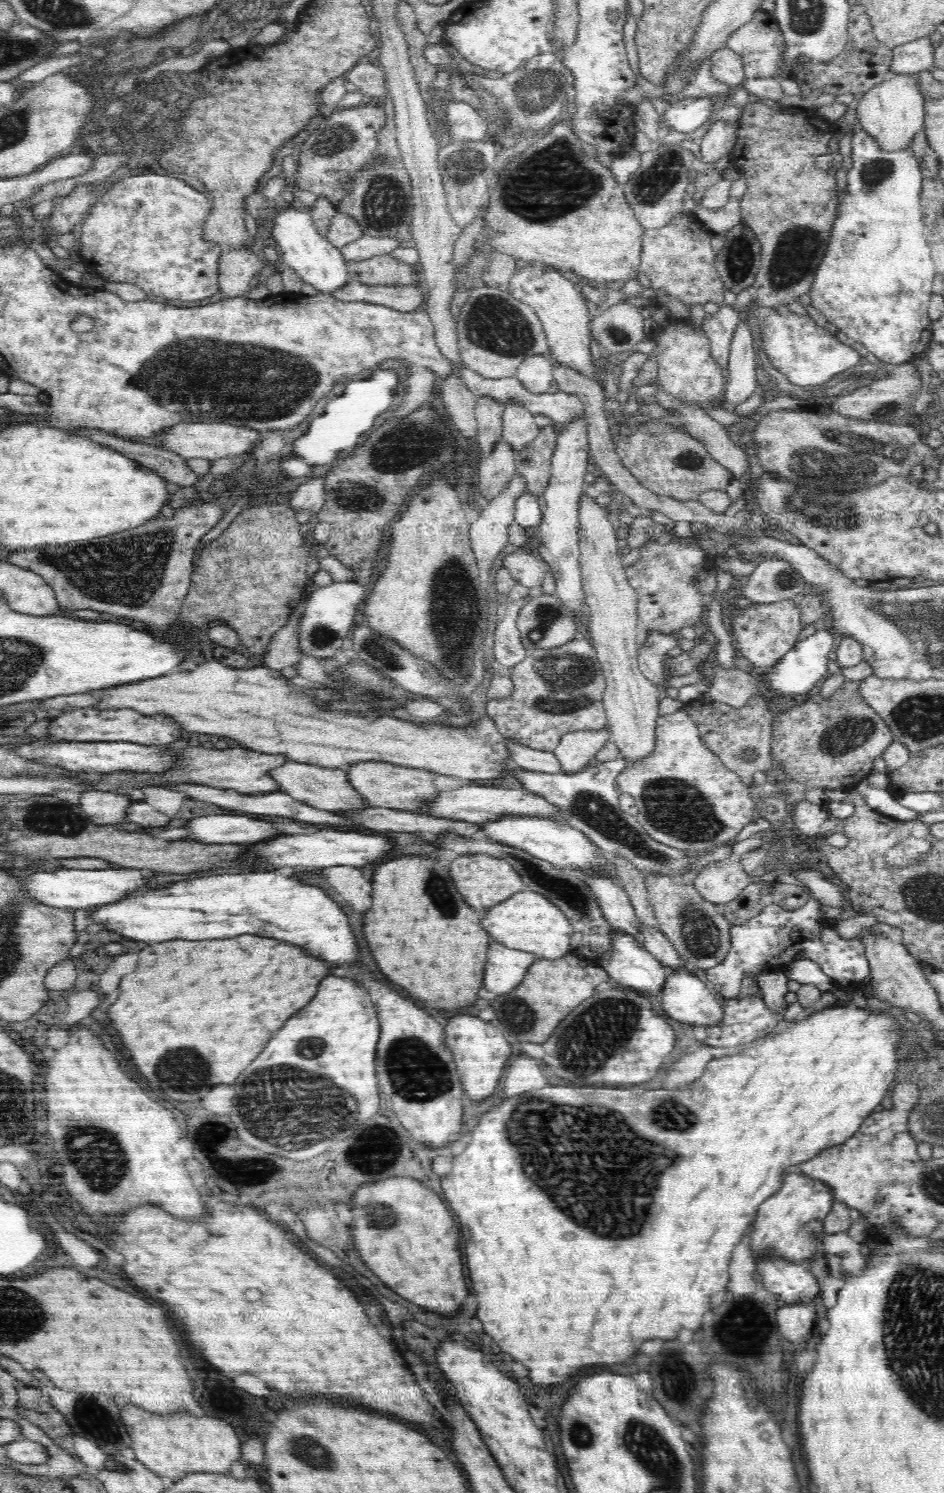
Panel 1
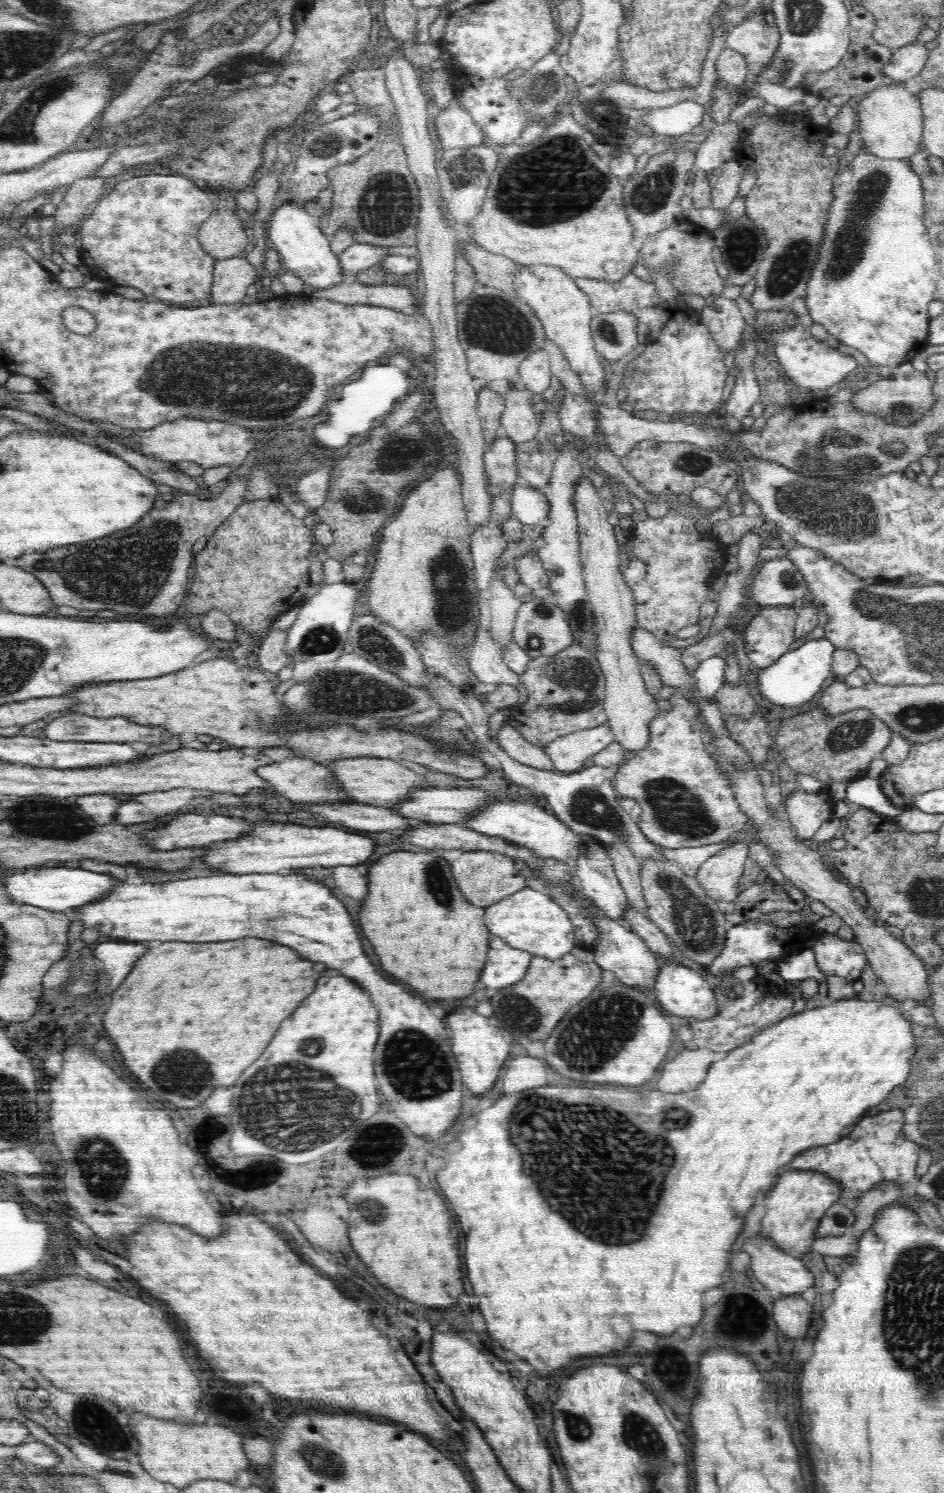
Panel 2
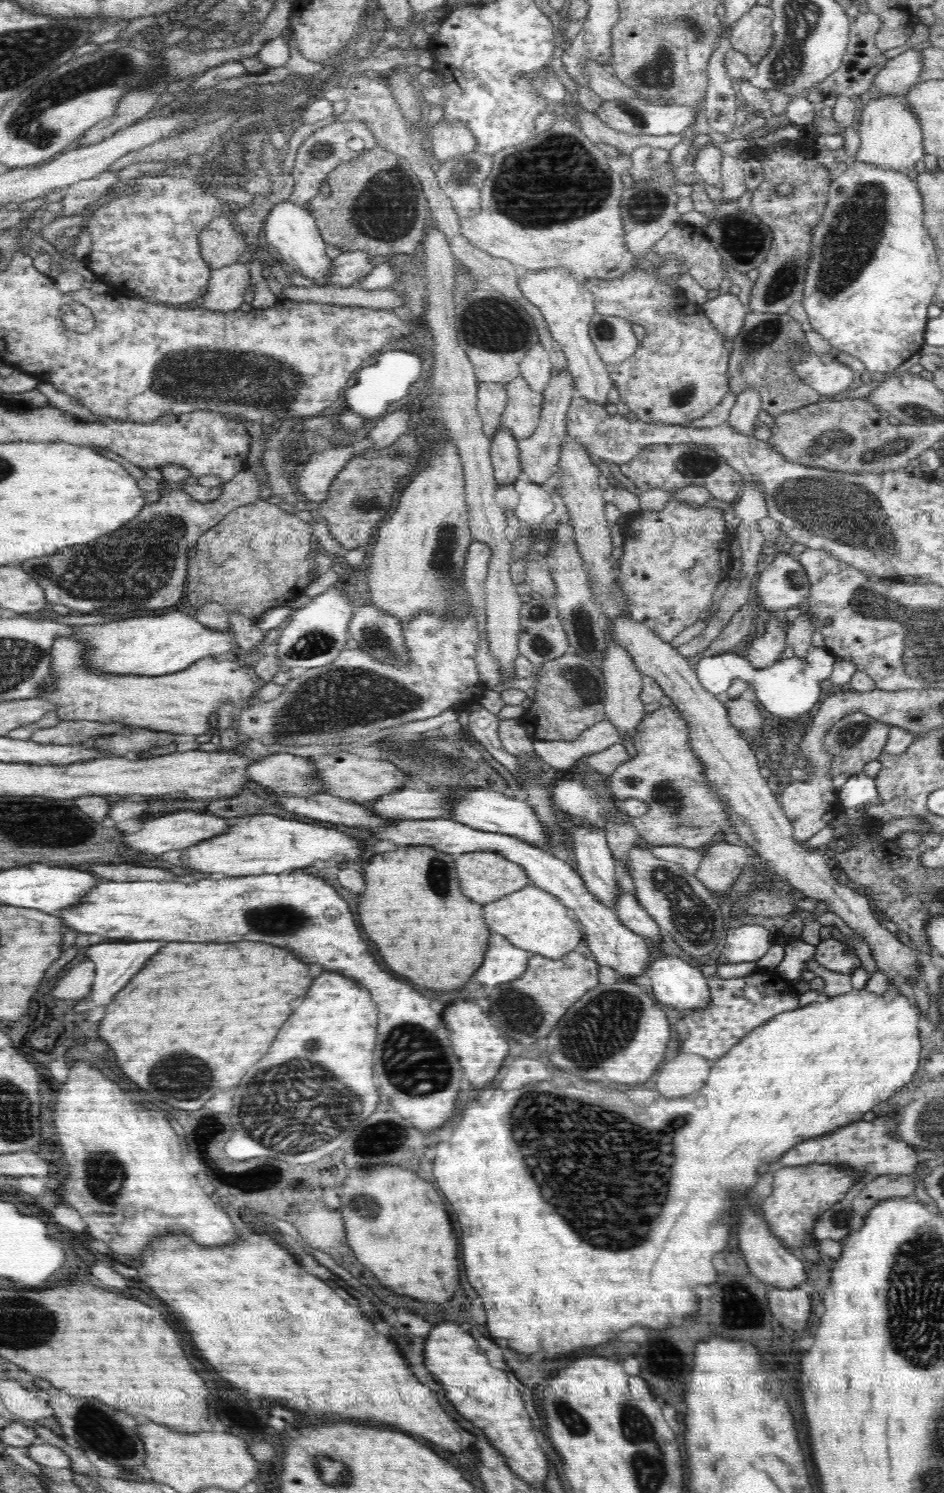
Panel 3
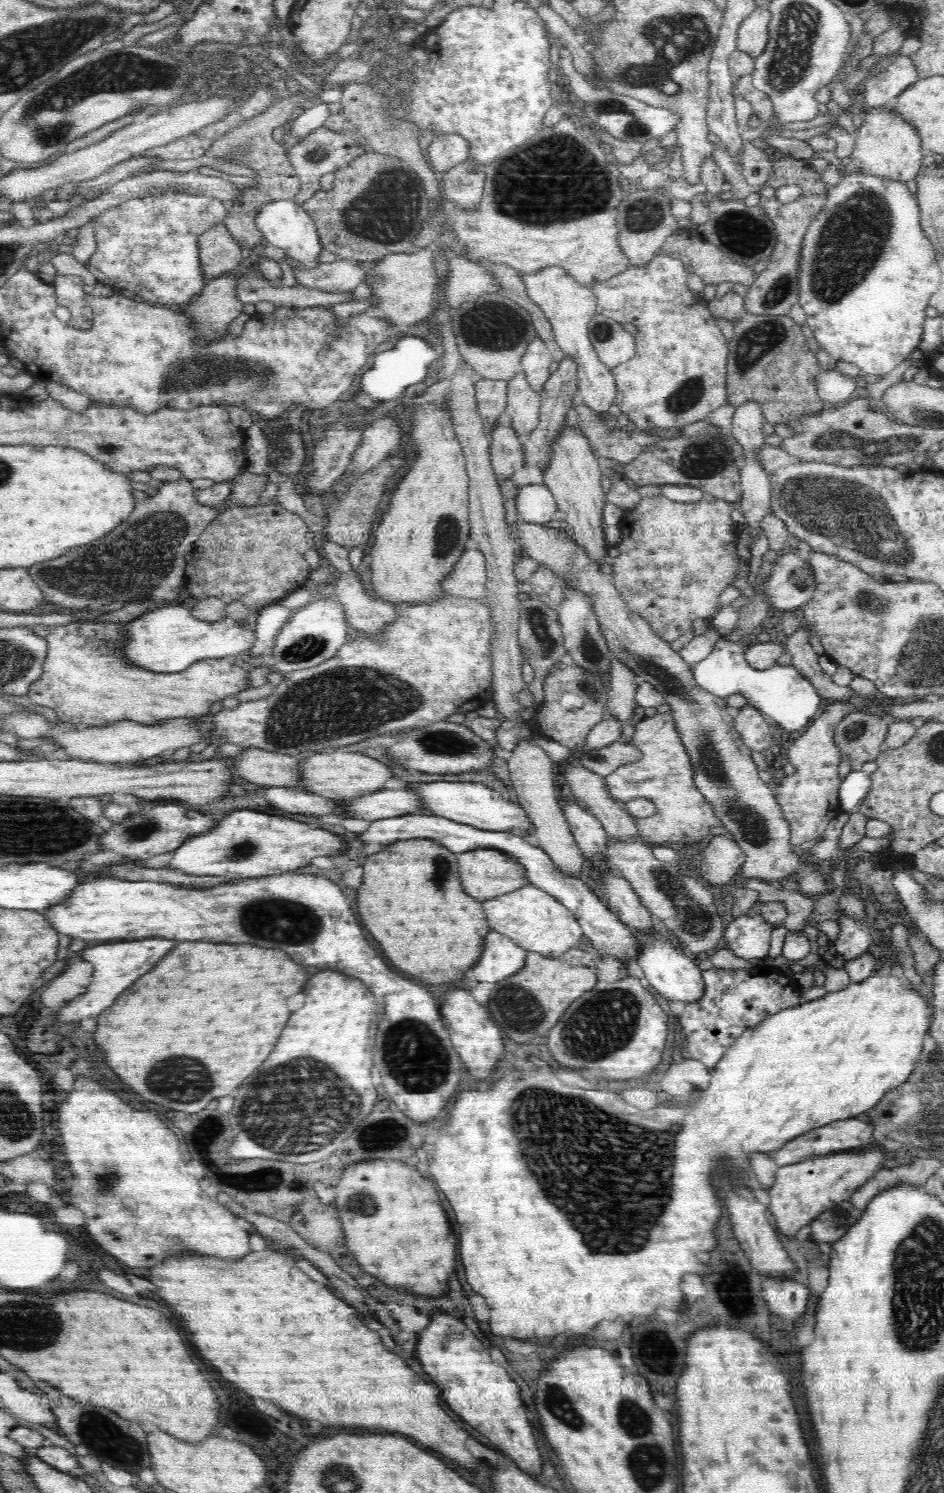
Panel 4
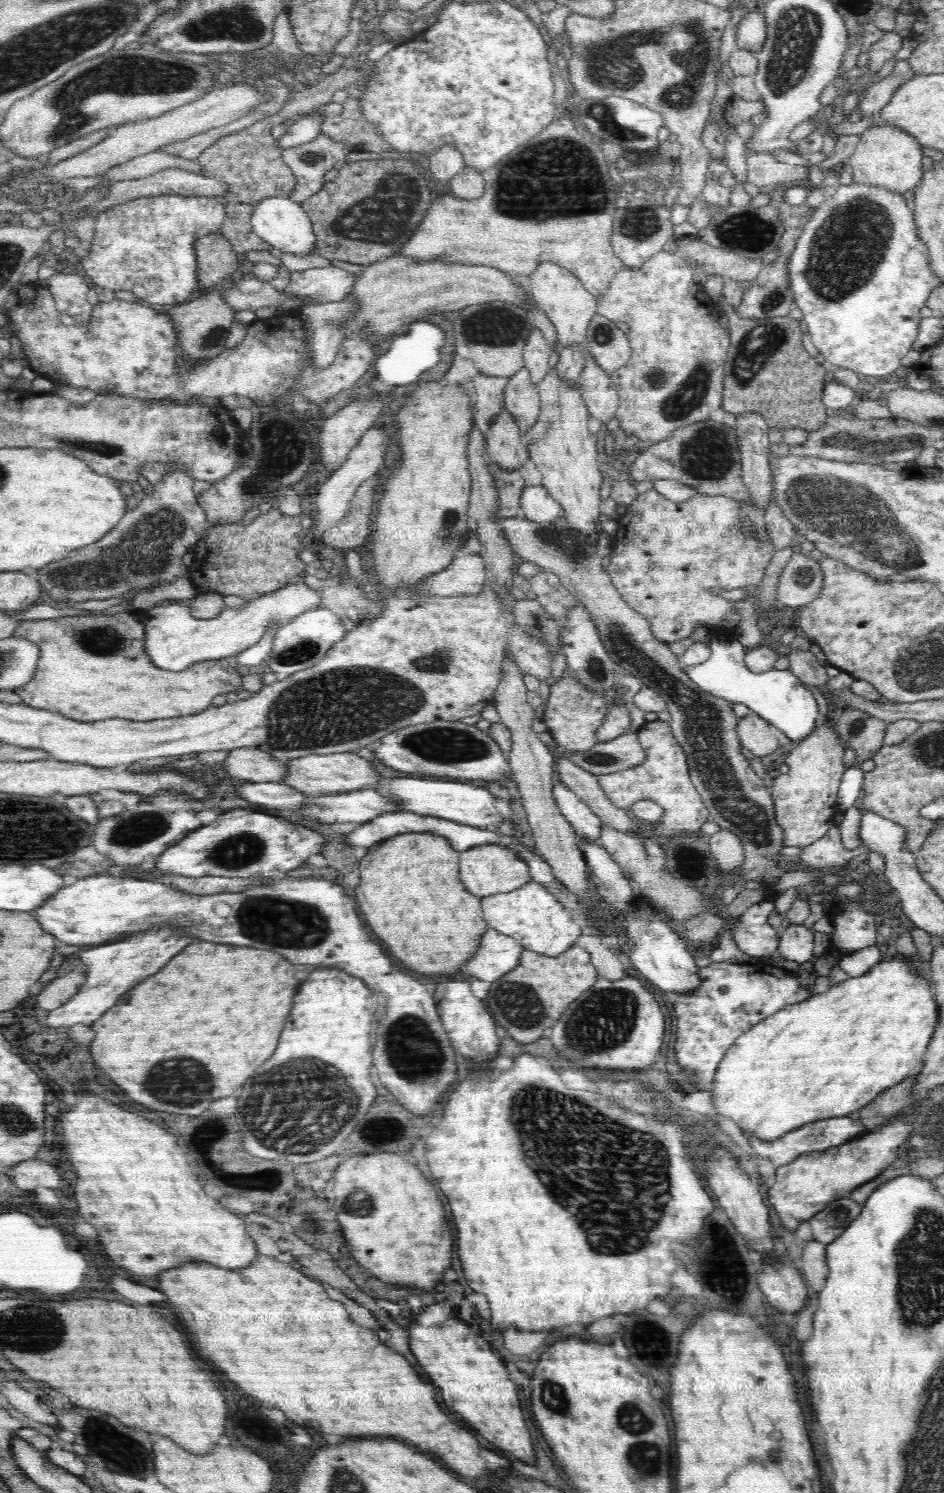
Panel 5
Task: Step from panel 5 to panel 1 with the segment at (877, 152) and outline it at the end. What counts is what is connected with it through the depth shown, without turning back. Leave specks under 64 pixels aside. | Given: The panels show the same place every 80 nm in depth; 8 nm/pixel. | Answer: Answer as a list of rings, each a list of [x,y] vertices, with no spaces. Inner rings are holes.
[[[893,74],[892,79],[876,84],[874,88],[863,93],[858,103],[857,118],[865,130],[886,153],[908,149],[914,136],[924,126],[925,98],[920,92],[917,75]]]

